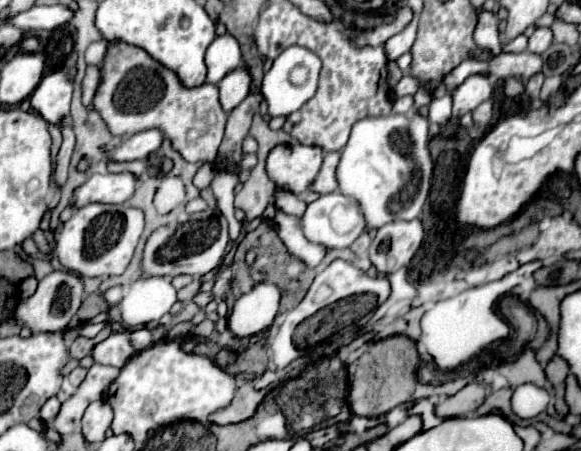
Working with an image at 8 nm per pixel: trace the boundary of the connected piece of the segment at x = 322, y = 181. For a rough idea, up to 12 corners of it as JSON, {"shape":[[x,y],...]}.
{"shape":[[325,154],[321,172],[311,190],[329,194],[337,190],[335,170],[341,154]]}

